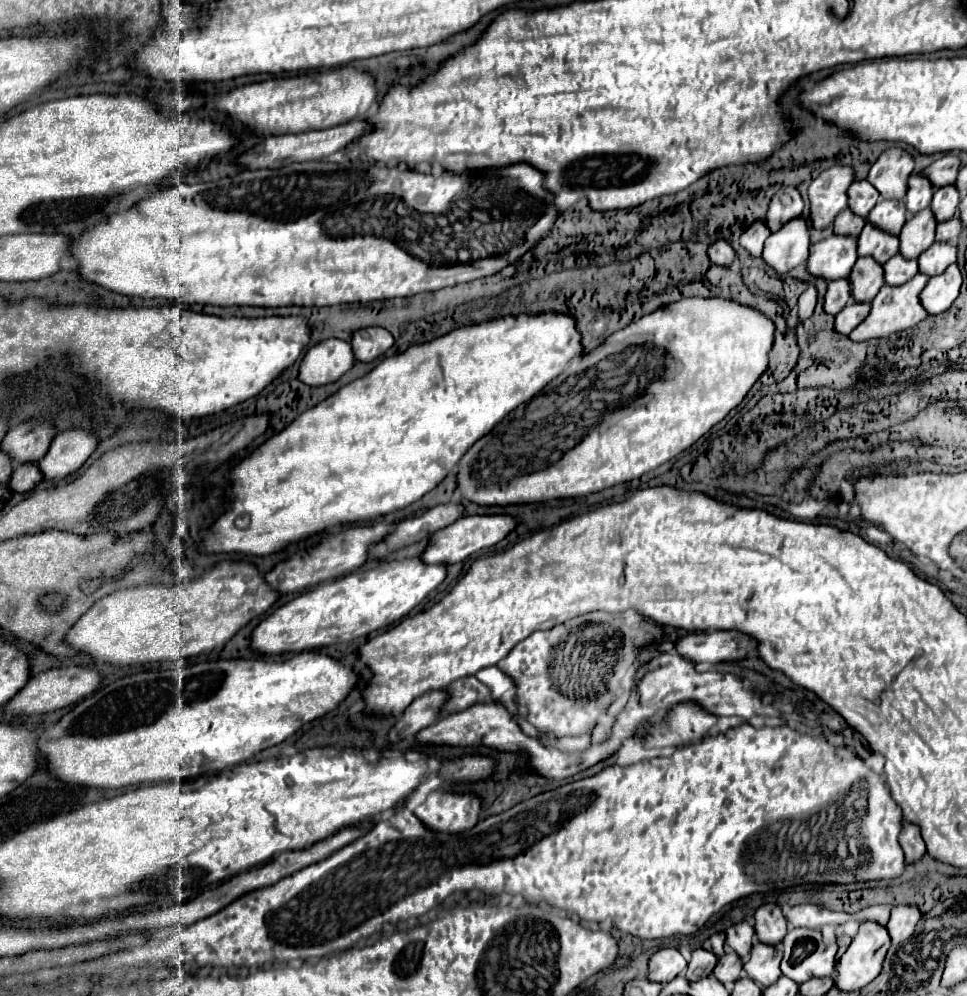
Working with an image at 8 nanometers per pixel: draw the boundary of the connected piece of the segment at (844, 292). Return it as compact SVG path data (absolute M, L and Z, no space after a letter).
M831 281L827 285L823 311L829 315L837 315L849 303L849 281Z

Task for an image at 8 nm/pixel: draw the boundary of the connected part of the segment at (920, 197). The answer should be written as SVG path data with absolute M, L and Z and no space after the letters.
M913 175L909 177L909 191L905 195L905 205L909 213L919 213L929 207L933 197L933 185L923 175Z

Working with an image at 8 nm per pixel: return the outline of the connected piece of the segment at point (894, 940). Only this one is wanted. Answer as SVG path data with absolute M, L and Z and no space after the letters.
M893 907L891 909L891 919L887 923L887 931L891 935L891 945L899 945L901 941L909 939L915 933L915 927L921 919L921 913L917 907Z

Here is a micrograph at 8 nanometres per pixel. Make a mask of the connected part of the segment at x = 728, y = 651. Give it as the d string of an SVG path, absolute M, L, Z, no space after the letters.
M711 631L711 633L691 633L683 639L677 641L677 651L683 657L689 657L697 663L721 663L721 661L729 661L729 659L745 659L749 653L755 653L757 649L757 639L739 633L739 631Z

